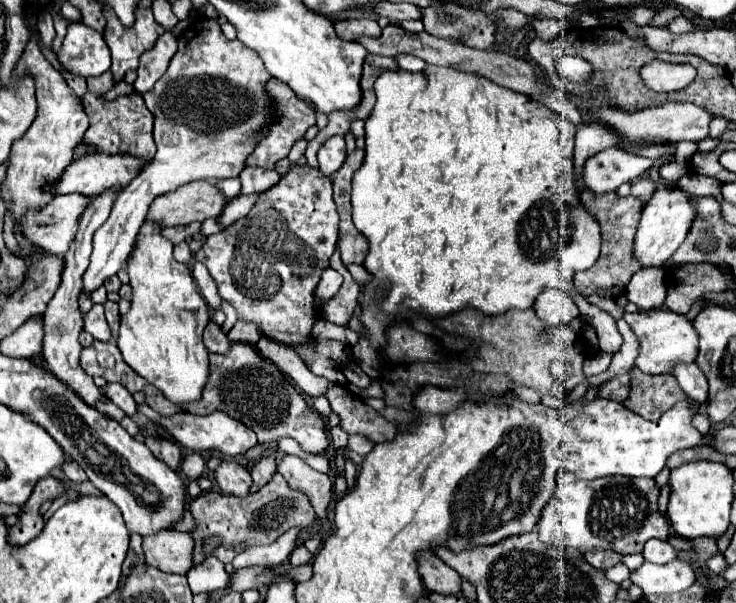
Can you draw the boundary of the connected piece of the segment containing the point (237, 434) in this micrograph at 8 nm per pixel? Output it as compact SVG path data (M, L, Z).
M144 403L137 405L137 411L154 423L164 426L176 438L176 442L180 442L182 446L190 446L192 450L216 450L218 448L220 452L224 452L222 456L240 456L256 444L256 434L252 430L248 430L248 426L244 426L242 422L236 422L234 418L228 418L228 414L224 414L222 410L216 410L208 416L174 414L174 416L162 417Z

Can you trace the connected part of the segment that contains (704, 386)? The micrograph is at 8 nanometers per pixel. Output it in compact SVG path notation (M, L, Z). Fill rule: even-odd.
M680 364L674 368L672 376L680 382L682 390L696 402L704 404L708 400L708 382L704 372L698 368L698 364Z

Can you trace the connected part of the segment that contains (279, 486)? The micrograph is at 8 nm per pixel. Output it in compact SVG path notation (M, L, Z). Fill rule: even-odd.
M276 474L266 486L256 490L256 494L246 498L234 498L222 492L202 492L198 498L192 500L190 512L194 516L196 528L190 532L194 538L194 566L202 564L204 552L202 542L206 536L220 536L224 542L220 548L216 548L216 556L222 556L222 562L226 560L226 550L244 550L246 546L262 546L272 544L282 532L298 526L302 530L314 532L320 524L316 522L316 514L312 510L312 504L308 502L306 494L300 494L300 490L292 490L288 482L280 474Z

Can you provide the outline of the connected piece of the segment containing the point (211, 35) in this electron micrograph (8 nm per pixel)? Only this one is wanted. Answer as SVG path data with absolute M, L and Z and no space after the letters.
M214 18L204 20L204 24L192 24L178 36L178 52L174 54L168 72L156 82L150 92L144 94L146 106L156 118L154 140L158 152L154 160L120 192L110 212L110 218L94 234L92 260L88 270L84 272L84 286L80 294L90 296L96 288L104 284L106 278L114 276L120 268L124 268L138 230L144 224L148 206L156 196L172 192L194 180L222 180L240 174L240 170L246 166L244 162L248 154L252 154L256 146L254 134L260 132L270 120L270 100L264 92L264 84L268 80L270 74L264 70L264 64L260 62L256 50L248 50L248 46L244 46L240 40L228 40Z

